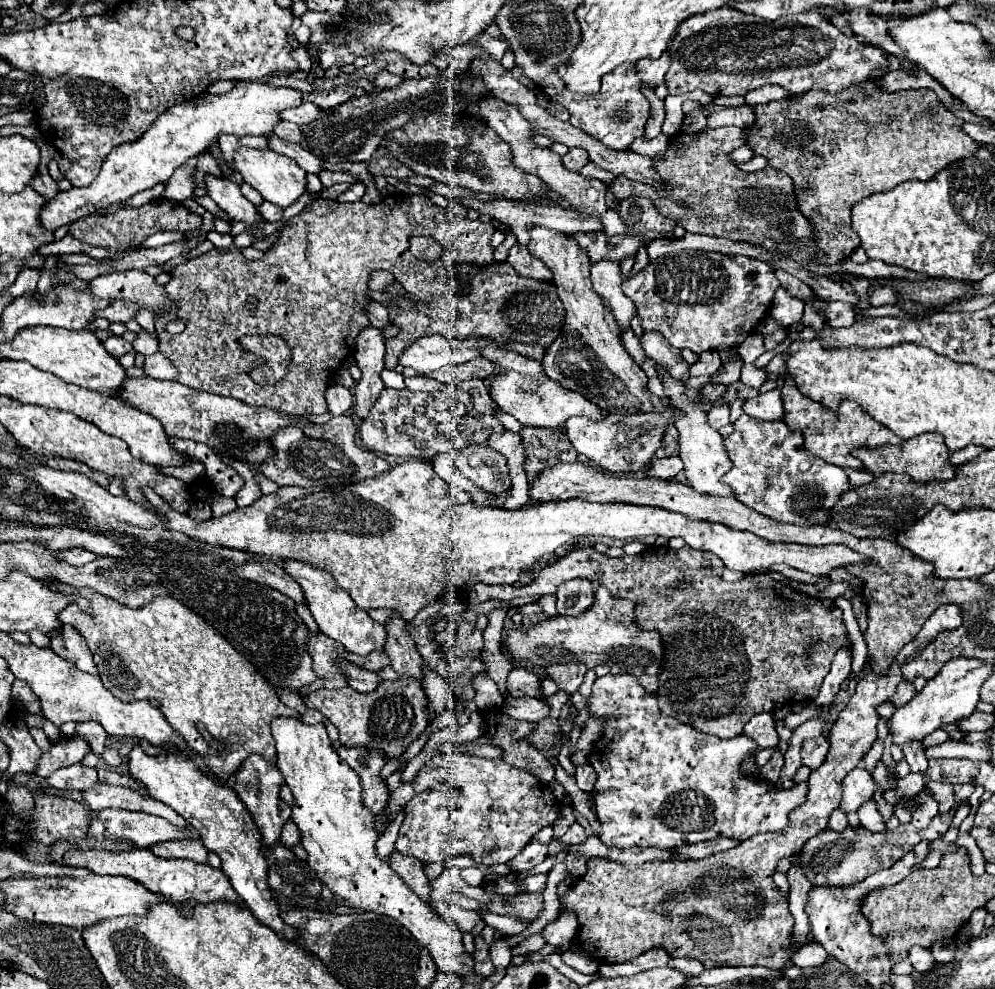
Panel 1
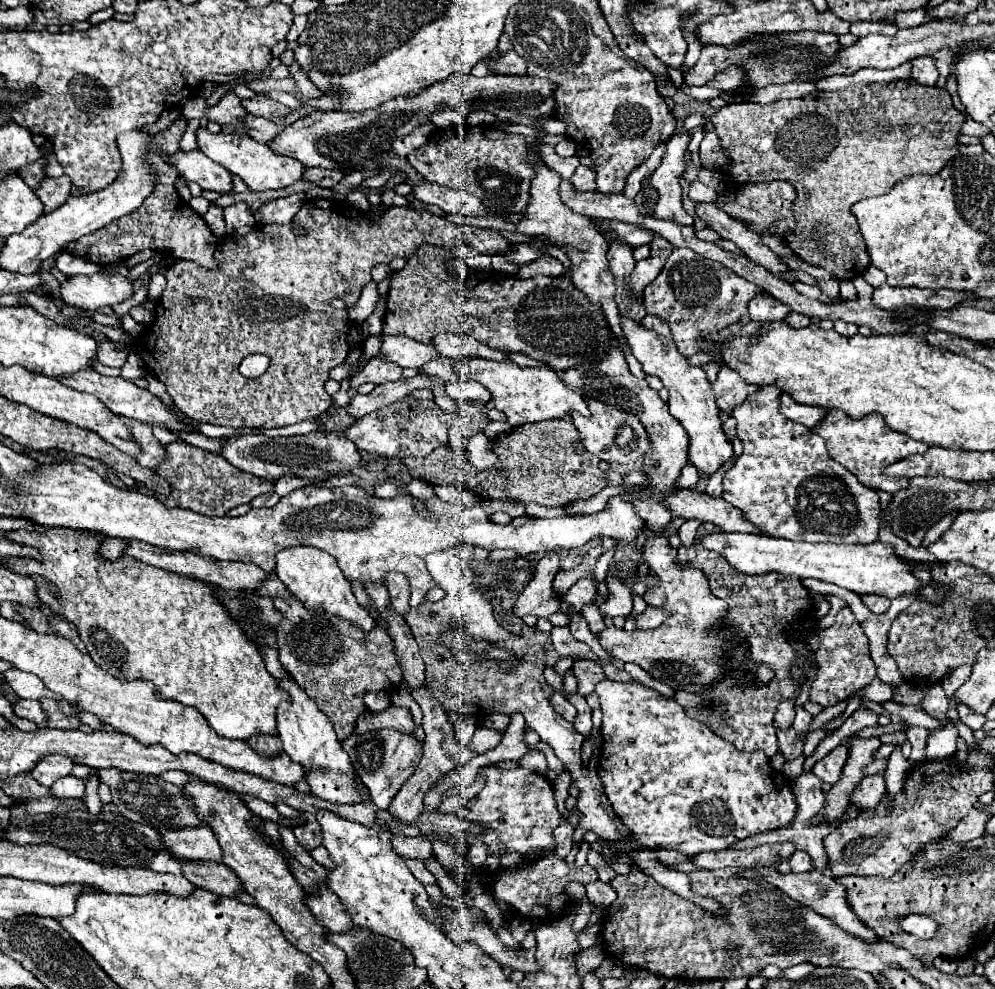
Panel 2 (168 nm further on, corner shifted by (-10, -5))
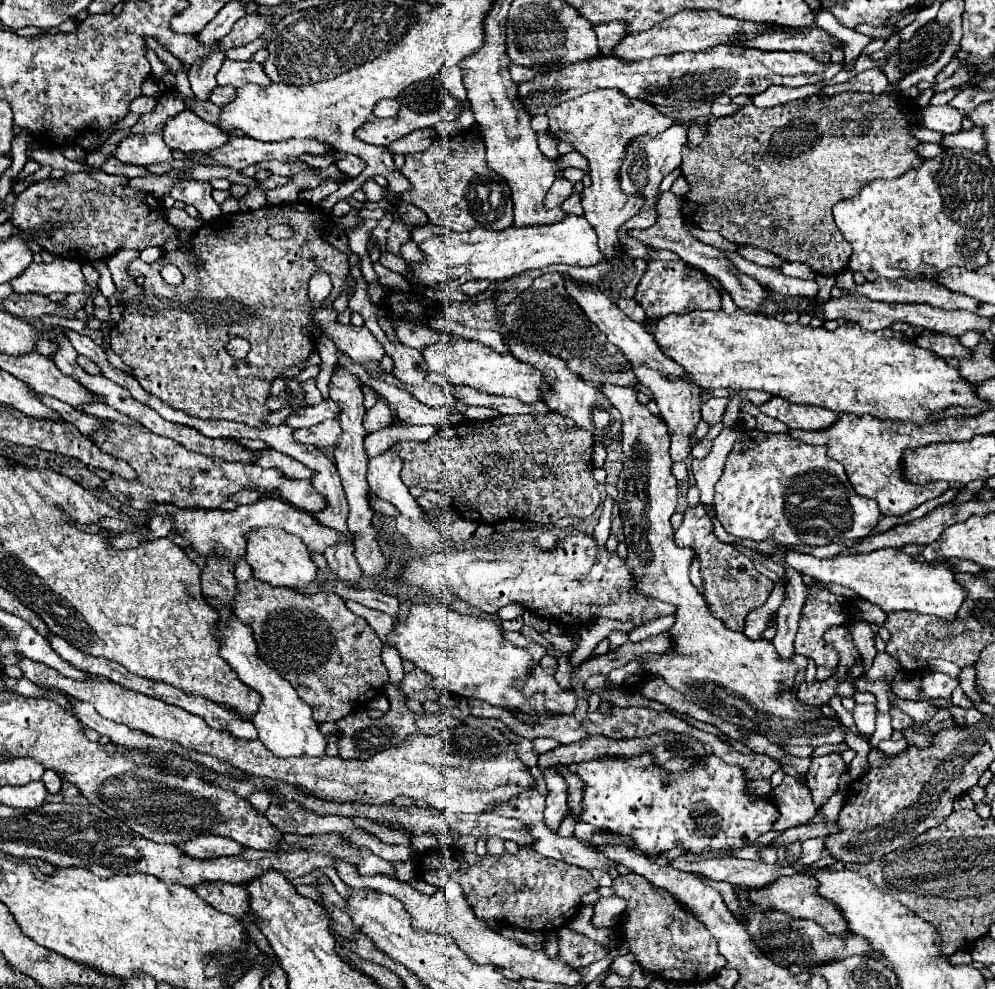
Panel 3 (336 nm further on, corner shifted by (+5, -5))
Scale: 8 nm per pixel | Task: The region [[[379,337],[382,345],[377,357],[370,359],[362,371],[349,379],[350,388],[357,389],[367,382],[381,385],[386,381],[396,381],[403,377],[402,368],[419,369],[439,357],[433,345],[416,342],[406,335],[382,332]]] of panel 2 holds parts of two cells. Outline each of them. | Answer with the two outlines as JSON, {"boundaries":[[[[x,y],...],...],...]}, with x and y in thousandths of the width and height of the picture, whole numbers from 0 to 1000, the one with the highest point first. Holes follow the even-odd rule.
{"boundaries":[[[[384,336],[381,341],[384,349],[379,361],[403,372],[421,373],[441,361],[435,349],[418,346],[408,339],[389,339]]],[[[377,361],[368,367],[366,373],[353,381],[351,384],[352,392],[359,393],[364,387],[374,386],[383,389],[388,385],[398,385],[404,380],[404,372],[397,367],[387,366],[383,361]]]]}

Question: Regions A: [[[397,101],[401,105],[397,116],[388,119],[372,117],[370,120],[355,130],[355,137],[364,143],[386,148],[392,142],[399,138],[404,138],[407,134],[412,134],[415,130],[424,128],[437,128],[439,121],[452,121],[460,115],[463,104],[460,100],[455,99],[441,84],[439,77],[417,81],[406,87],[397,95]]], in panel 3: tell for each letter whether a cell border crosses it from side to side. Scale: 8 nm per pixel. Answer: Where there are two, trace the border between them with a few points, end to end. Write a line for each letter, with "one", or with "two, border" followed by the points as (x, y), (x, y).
A: one

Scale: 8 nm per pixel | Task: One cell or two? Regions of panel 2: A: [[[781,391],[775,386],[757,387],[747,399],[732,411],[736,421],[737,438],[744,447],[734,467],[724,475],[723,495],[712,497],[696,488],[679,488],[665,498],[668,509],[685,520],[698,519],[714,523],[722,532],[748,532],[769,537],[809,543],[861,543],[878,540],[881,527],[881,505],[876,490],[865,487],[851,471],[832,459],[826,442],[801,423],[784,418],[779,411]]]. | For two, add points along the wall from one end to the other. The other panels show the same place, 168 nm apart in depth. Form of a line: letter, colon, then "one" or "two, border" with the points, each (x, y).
A: two, border (722, 496), (741, 514), (758, 532)

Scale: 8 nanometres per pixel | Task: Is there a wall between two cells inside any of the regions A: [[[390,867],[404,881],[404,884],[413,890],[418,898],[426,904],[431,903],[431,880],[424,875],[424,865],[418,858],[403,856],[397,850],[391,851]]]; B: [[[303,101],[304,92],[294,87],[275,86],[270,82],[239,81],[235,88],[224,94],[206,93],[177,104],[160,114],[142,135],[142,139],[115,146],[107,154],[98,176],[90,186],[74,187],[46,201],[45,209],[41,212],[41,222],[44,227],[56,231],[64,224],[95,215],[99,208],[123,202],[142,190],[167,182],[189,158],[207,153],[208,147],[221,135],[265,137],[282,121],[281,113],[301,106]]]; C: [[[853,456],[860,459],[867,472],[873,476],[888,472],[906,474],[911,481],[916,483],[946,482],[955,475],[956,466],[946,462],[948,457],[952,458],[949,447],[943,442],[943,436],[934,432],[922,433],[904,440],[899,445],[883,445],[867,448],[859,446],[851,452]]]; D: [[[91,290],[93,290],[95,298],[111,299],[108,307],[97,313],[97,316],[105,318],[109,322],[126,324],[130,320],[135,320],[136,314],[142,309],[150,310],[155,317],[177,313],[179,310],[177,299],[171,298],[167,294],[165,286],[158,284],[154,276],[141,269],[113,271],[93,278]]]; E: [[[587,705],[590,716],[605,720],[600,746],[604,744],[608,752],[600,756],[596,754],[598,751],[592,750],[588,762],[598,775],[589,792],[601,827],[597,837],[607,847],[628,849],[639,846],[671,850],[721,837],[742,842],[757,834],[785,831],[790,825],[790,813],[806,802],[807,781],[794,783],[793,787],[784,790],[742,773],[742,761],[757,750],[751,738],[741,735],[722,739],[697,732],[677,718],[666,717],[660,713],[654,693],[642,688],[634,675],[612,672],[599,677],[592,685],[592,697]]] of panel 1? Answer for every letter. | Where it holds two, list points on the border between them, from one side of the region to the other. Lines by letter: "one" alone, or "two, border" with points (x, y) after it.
A: one
B: one
C: one
D: one
E: one

